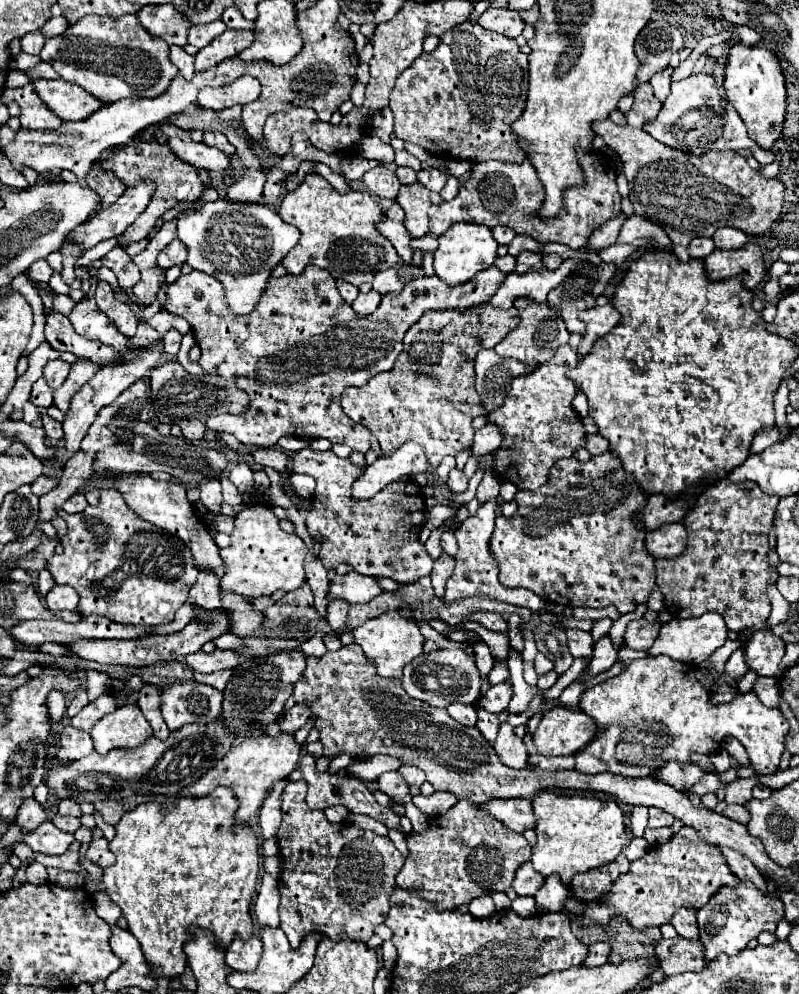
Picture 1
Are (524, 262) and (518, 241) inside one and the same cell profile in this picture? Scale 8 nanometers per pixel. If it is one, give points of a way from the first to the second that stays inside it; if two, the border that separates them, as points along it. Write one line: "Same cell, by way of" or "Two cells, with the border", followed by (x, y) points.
Two cells, with the border (517, 257), (519, 254), (521, 254), (521, 252), (526, 251), (534, 252), (541, 255)

